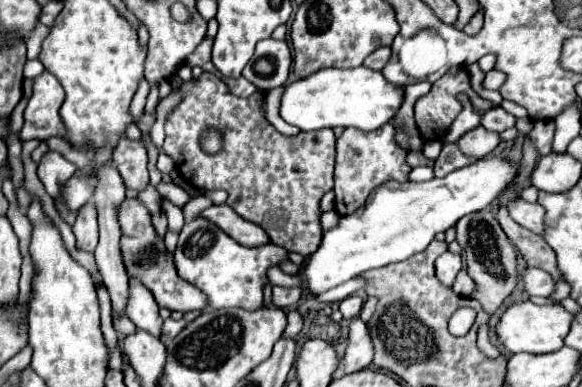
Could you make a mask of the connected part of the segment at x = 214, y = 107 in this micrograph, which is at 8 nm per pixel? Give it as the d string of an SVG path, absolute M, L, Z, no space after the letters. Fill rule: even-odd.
M203 73L195 81L185 81L177 87L177 93L181 93L179 105L167 115L165 121L165 153L175 161L177 171L181 177L197 187L197 189L225 189L229 193L227 205L233 207L243 219L257 221L267 235L271 237L271 243L285 247L287 251L301 253L303 257L313 255L319 249L321 243L321 209L319 201L321 197L333 189L333 165L335 165L335 135L333 129L319 129L319 131L307 131L299 133L295 137L281 135L265 117L265 93L257 91L251 97L243 99L229 91L229 87L213 73ZM215 127L223 133L223 149L215 155L209 155L201 151L199 135L203 129Z

